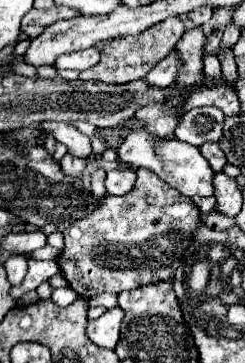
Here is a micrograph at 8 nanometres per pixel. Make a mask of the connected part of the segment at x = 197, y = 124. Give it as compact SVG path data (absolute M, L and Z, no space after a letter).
M218 107L190 109L178 119L178 129L174 129L180 141L200 147L206 141L218 141L222 137L224 113Z

